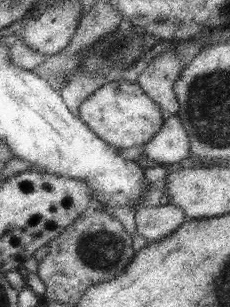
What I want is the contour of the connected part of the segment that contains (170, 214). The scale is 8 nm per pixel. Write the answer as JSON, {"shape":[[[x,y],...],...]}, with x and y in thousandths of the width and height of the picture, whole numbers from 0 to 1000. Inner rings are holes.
{"shape":[[[748,664],[609,671],[587,687],[591,762],[648,792],[713,779],[809,720],[791,681]]]}

